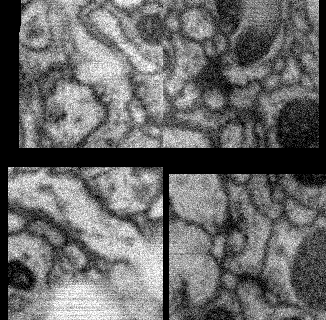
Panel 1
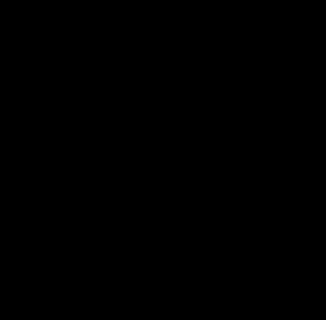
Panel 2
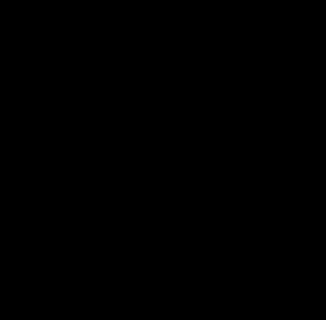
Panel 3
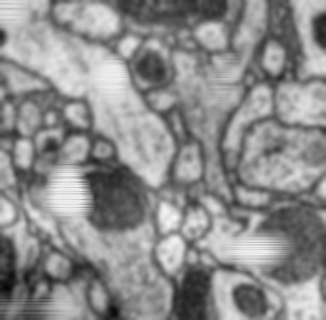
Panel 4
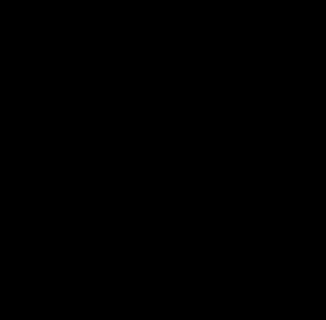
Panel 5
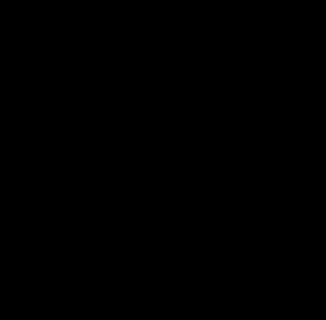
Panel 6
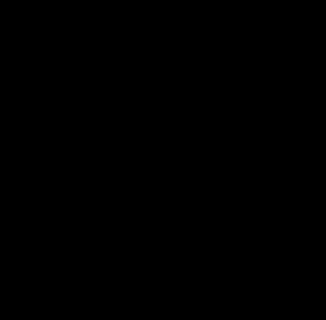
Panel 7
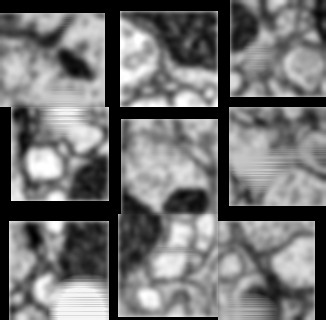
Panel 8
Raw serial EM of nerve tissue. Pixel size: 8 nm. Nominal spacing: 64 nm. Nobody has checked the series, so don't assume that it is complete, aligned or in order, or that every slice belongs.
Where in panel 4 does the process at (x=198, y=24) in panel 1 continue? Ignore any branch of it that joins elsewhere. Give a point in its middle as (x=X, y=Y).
(x=213, y=37)

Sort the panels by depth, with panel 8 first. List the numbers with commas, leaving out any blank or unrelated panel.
8, 4, 1

